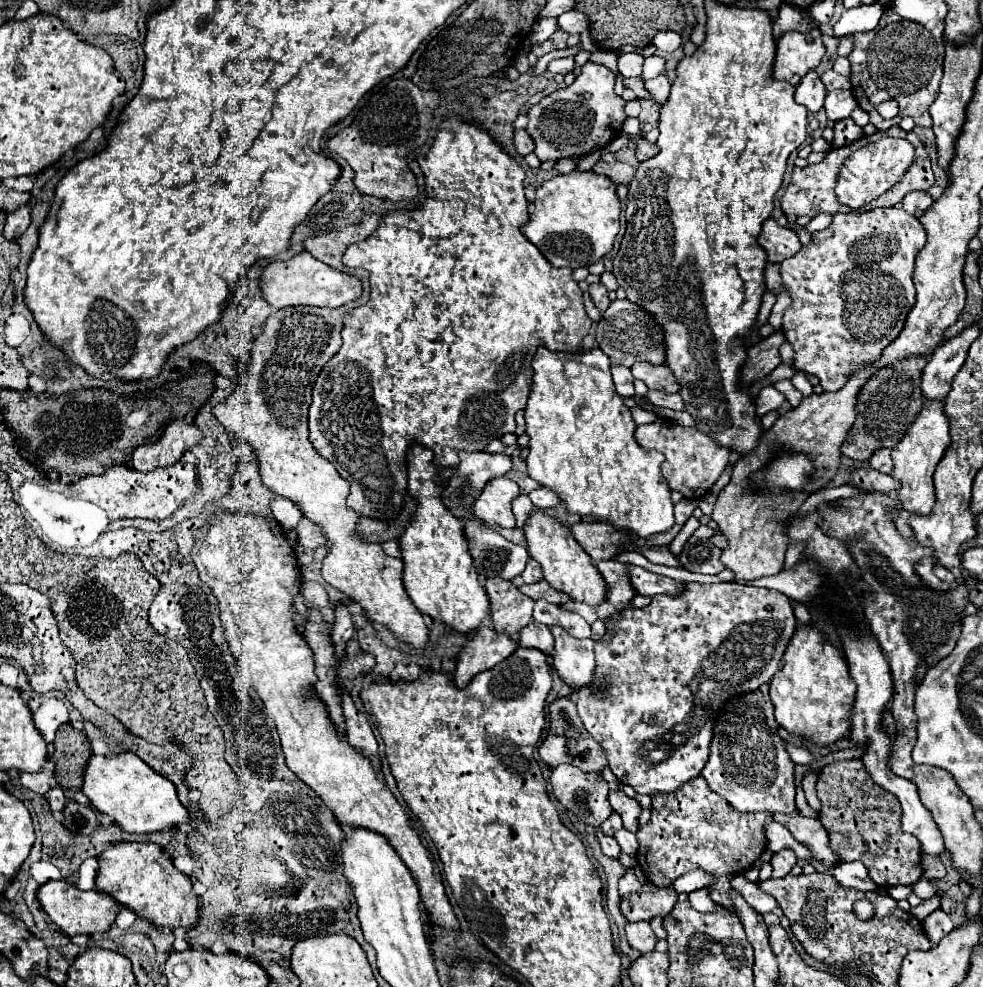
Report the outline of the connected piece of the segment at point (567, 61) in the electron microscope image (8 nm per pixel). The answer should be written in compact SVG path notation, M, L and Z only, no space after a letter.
M574 56L553 59L547 66L547 70L555 74L566 75L575 68Z

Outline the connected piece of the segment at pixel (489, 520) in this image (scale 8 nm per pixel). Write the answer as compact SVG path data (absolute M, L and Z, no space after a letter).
M501 476L487 482L479 500L473 504L473 514L487 526L501 526L501 528L515 528L515 516L511 512L511 500L519 496L519 486Z

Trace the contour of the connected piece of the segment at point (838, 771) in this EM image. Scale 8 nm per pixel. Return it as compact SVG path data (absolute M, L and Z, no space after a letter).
M843 760L827 764L819 770L817 796L821 800L819 820L829 832L831 848L843 862L861 860L869 876L879 886L913 886L921 876L921 844L915 836L901 830L899 800L875 786L861 760Z

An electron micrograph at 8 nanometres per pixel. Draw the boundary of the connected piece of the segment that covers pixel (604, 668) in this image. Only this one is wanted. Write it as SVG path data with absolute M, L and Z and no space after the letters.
M691 582L691 584L685 586L683 594L679 594L675 598L663 594L663 596L655 596L653 602L645 608L627 608L627 610L623 610L621 616L613 620L613 624L611 624L611 616L605 618L605 628L607 628L607 632L611 630L613 636L611 636L609 642L605 642L605 640L595 642L595 658L597 658L597 674L609 682L609 690L603 696L593 696L587 690L581 690L579 698L577 698L577 708L579 708L579 716L581 716L587 732L605 750L607 760L609 760L609 768L617 776L617 780L621 784L629 784L631 788L635 788L637 794L653 796L657 792L673 792L679 786L683 786L687 780L699 776L703 766L707 764L709 744L711 744L711 738L713 738L713 722L715 722L715 716L717 716L719 708L727 700L731 700L733 696L745 694L745 692L755 692L773 678L773 674L779 670L783 652L785 652L793 632L795 632L795 624L797 624L797 620L793 616L791 602L785 594L779 594L779 592L767 590L767 588L741 586L741 584L735 584L735 582L723 582L723 584L695 584L695 582Z

